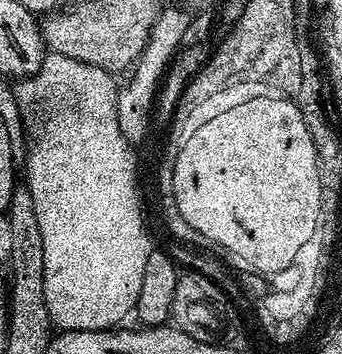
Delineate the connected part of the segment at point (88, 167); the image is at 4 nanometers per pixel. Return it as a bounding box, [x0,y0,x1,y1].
[27,53,151,331]

